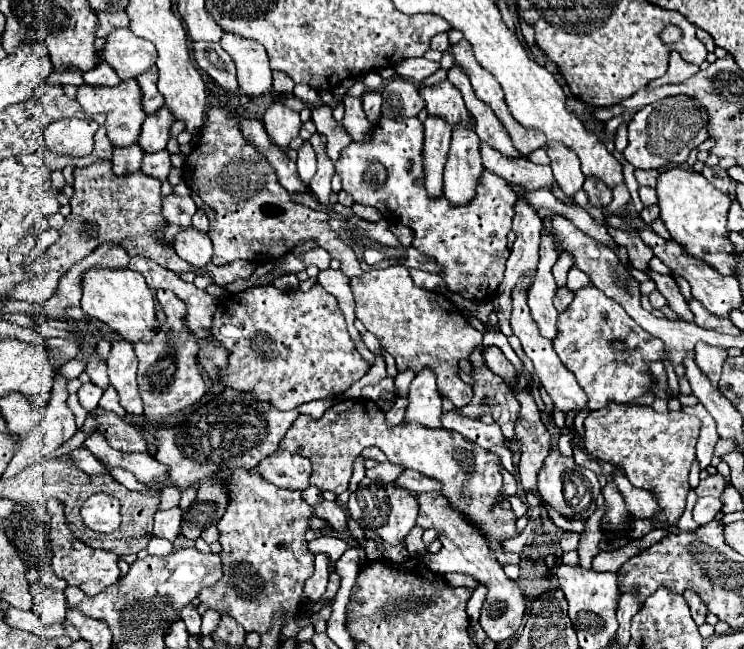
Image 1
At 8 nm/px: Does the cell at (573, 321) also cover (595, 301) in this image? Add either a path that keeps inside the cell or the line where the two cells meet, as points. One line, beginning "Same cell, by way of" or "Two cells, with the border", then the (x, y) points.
Same cell, by way of (575, 324), (588, 321)

